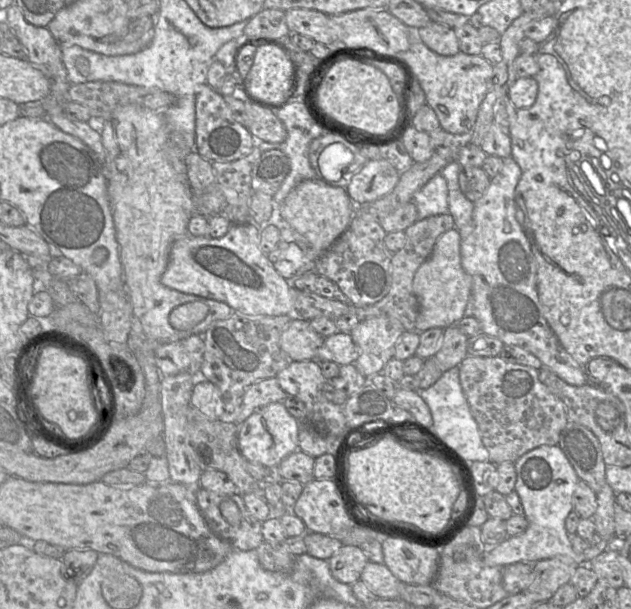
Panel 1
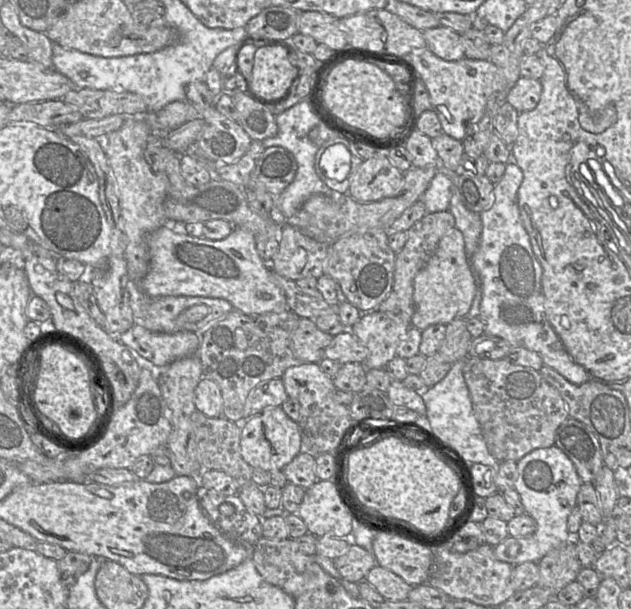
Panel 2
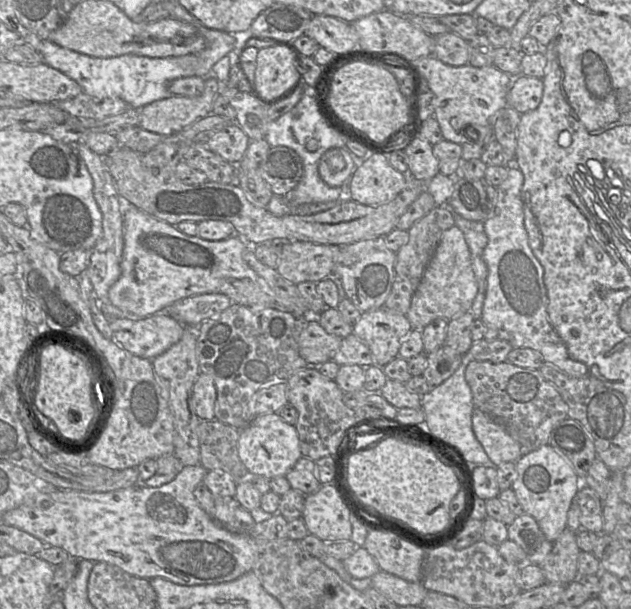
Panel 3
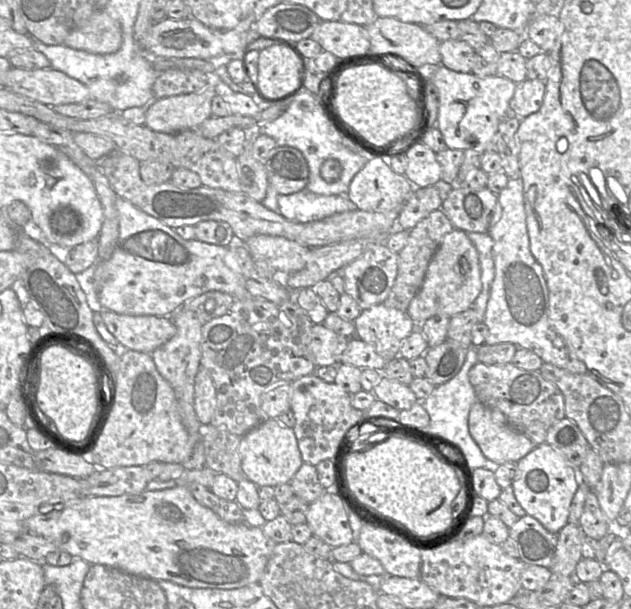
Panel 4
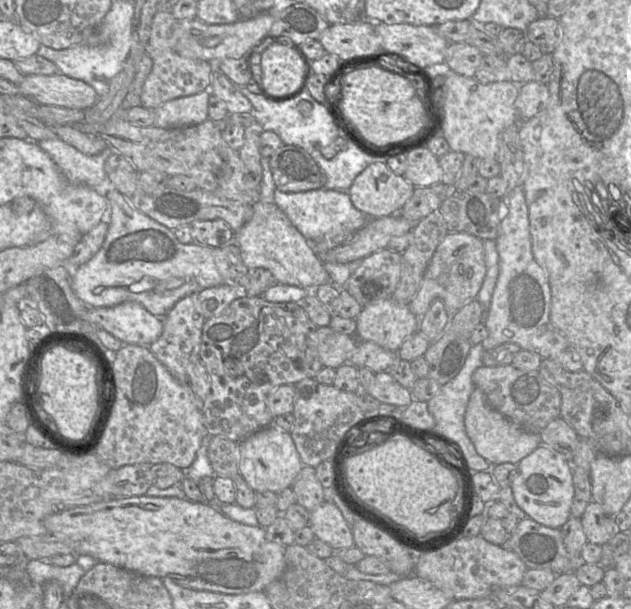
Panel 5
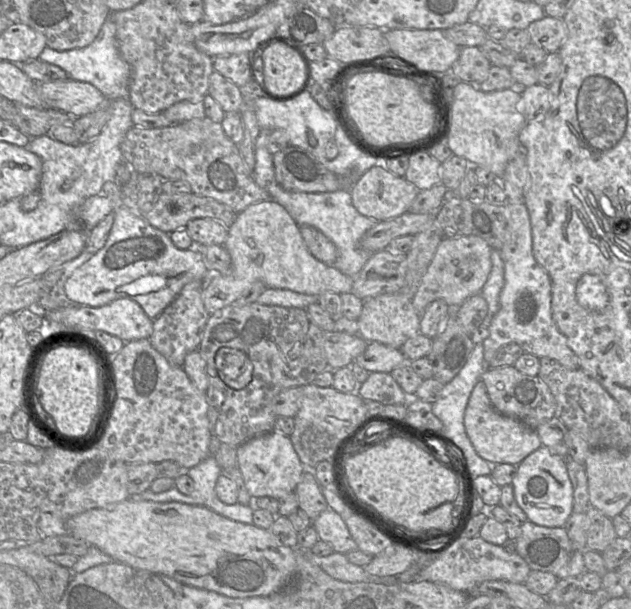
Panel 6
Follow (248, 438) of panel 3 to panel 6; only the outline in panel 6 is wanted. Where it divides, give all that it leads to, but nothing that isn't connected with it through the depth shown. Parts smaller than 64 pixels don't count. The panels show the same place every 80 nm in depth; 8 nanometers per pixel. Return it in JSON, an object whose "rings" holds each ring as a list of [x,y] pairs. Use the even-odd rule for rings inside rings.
{"rings":[[[276,431],[255,437],[238,446],[237,467],[253,500],[261,497],[283,499],[295,493],[300,478],[307,470],[300,461],[289,436]]]}

